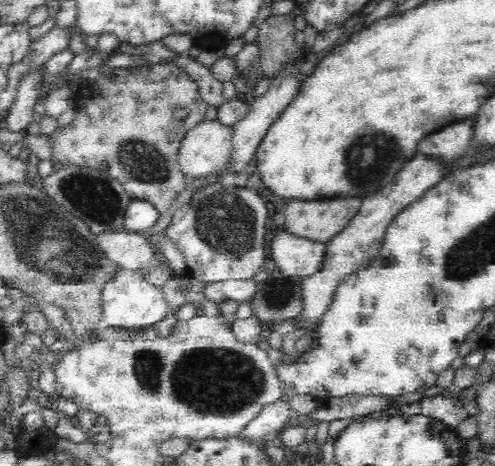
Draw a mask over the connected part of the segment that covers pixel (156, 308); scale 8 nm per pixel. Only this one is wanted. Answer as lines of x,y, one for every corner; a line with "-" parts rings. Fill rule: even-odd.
118,268
117,275
103,287
101,322
106,327
120,329
126,333
139,333
141,328
163,321
169,311
171,307
164,299
162,289
151,285
141,271

